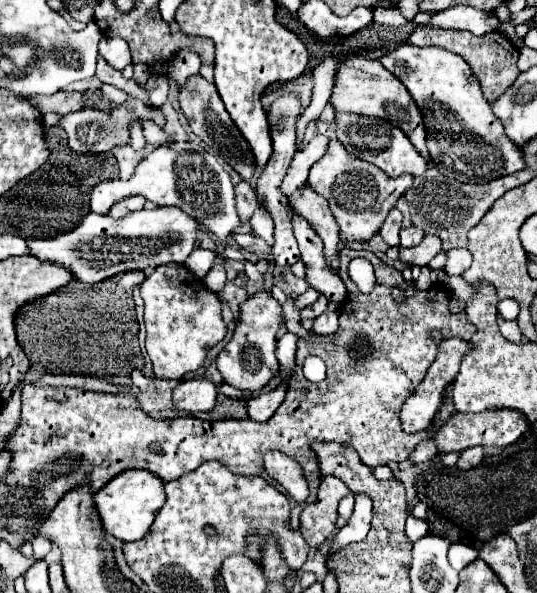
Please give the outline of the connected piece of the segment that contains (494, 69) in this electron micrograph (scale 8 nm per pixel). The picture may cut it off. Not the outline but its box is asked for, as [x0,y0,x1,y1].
[409,26,518,102]

